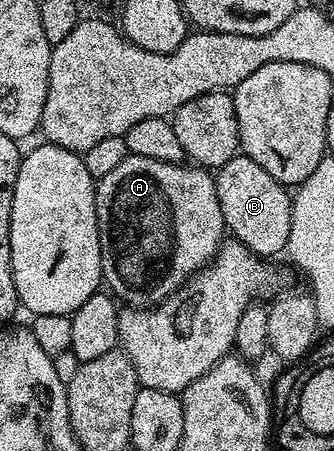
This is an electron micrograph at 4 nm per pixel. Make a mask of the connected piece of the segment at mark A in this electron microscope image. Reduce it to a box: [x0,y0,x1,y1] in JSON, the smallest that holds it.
[94,154,228,308]

